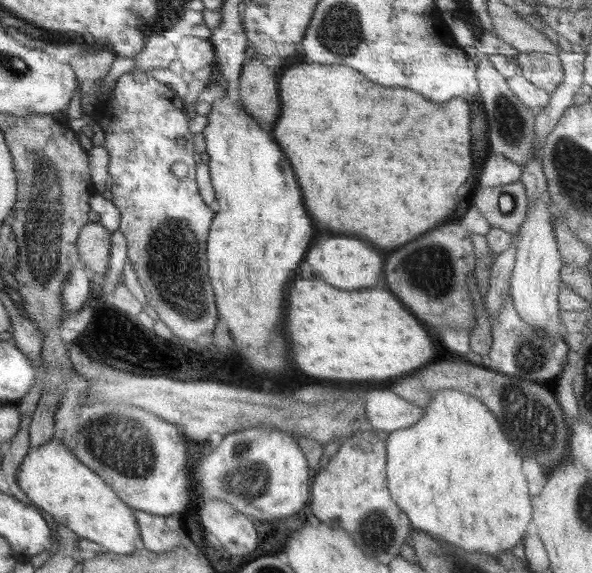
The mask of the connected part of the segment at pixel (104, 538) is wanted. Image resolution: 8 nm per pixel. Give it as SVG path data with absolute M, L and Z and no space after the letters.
M53 437L41 446L29 448L16 471L16 481L31 503L44 509L46 514L50 513L57 523L70 527L78 537L94 541L106 551L118 555L128 555L141 547L134 509L126 505L95 471L82 463L58 438Z

